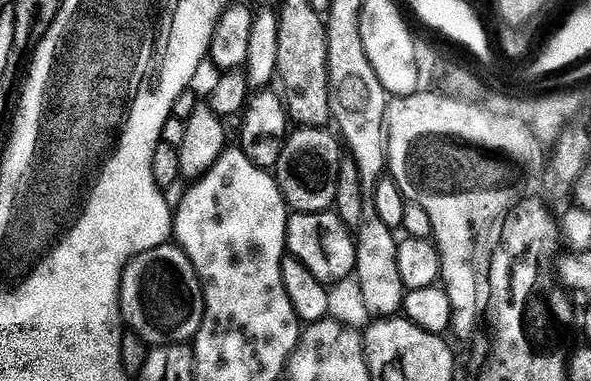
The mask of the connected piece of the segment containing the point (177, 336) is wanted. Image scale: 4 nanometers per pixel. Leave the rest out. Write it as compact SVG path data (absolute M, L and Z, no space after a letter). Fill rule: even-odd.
M169 243L142 251L137 257L131 257L120 280L119 316L123 324L125 321L128 324L127 328L137 333L149 347L184 345L195 338L204 318L204 287L183 249Z

